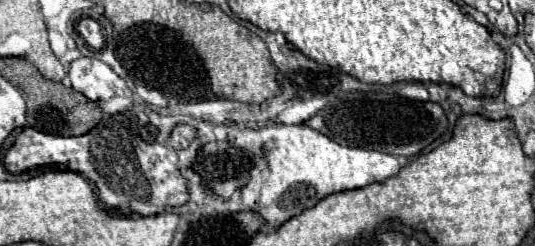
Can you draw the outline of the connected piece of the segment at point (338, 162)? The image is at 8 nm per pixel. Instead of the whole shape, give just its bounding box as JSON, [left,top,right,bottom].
[226,121,400,229]

